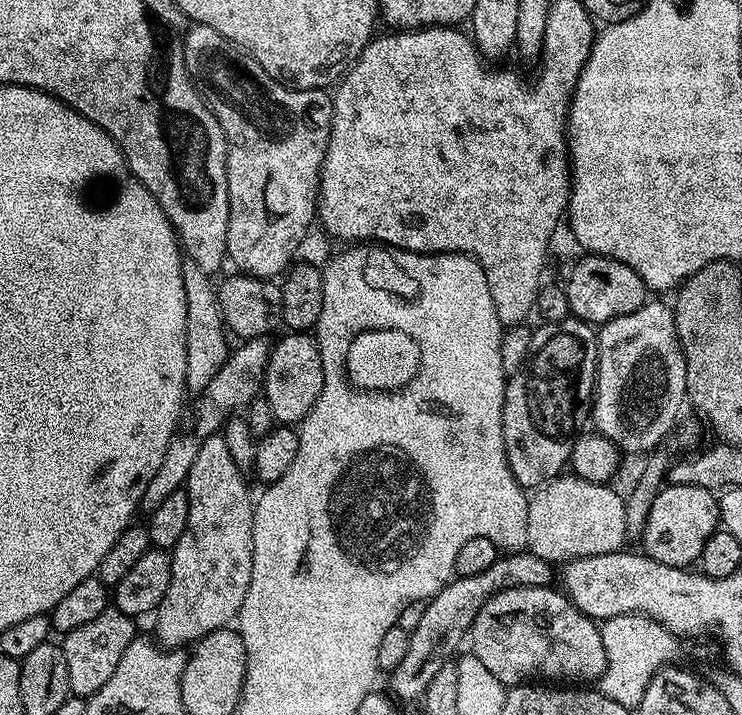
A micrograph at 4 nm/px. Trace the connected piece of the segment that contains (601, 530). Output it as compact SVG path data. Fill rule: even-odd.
M561 474L531 493L526 534L532 546L557 540L560 544L596 544L592 546L606 546L607 551L619 552L626 541L624 496L608 484L586 482L575 474Z

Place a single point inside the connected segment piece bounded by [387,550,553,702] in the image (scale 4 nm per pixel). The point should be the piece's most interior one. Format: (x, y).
(447, 617)

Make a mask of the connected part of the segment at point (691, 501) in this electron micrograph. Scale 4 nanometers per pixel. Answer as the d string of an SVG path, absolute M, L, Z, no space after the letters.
M668 484L650 506L642 537L643 551L666 566L687 569L699 561L706 538L710 538L710 534L717 532L720 527L720 501L713 489Z

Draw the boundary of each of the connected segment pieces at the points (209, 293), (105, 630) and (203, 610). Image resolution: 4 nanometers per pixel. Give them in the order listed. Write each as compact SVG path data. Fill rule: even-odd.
M185 257L181 261L183 289L186 290L186 384L185 389L193 394L204 391L213 374L228 357L230 344L226 342L226 332L220 314L219 297L211 275L202 270L193 259Z
M110 606L102 610L98 618L78 626L78 630L63 633L62 647L66 654L66 674L70 674L68 690L71 695L87 698L102 690L102 686L106 686L106 681L114 674L118 662L122 662L126 646L130 646L130 642L138 634L136 624L137 621L133 617L122 614L122 610Z
M223 435L206 438L194 466L190 466L186 485L190 514L182 538L170 552L170 587L154 613L155 639L169 650L191 646L206 634L229 627L239 617L252 573L254 496L248 493L244 480L245 473L234 466Z

